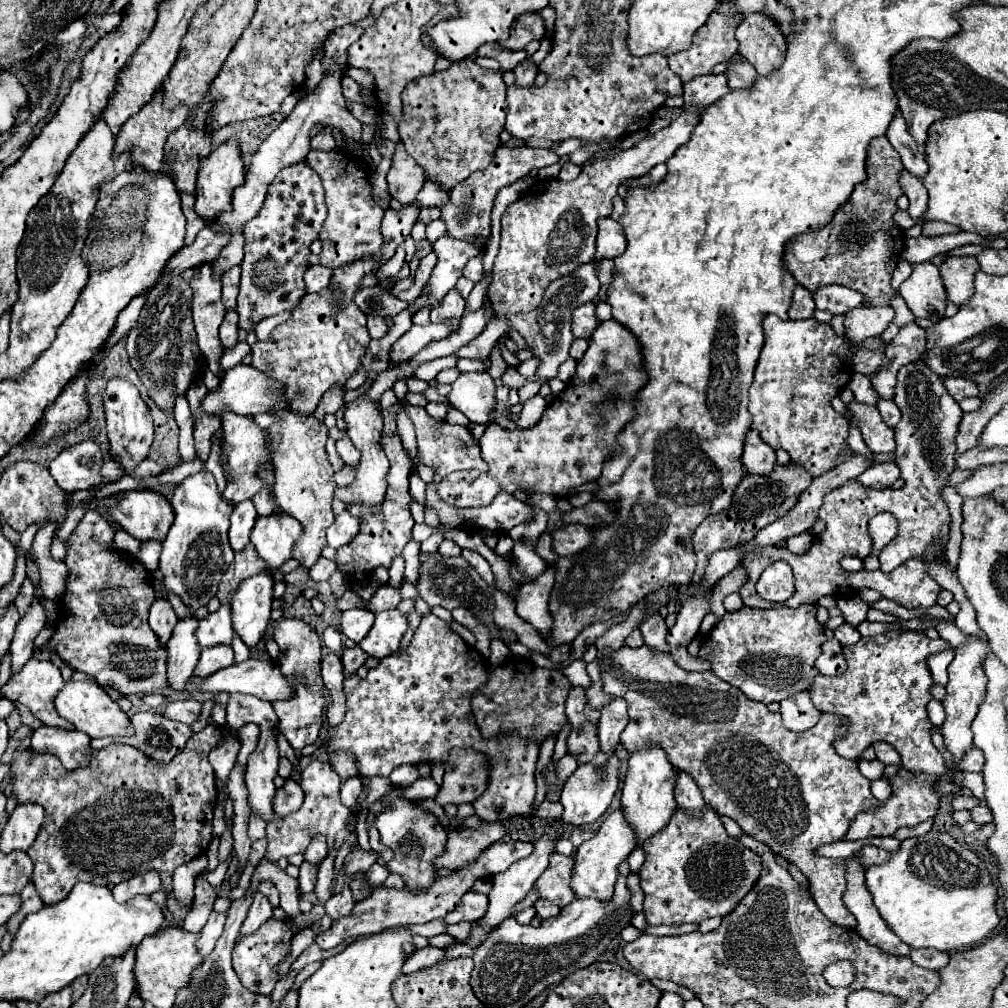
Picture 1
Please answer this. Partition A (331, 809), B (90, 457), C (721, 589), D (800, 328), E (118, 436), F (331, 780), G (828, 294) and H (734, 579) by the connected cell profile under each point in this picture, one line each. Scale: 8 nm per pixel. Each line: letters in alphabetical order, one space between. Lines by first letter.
A F
B
C H
D
E
G

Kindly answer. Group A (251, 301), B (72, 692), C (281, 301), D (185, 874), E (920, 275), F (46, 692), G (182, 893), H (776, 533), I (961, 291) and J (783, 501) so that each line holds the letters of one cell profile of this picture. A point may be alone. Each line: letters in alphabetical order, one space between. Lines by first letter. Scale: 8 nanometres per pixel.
A C
B
D G
E
F
H
I
J

